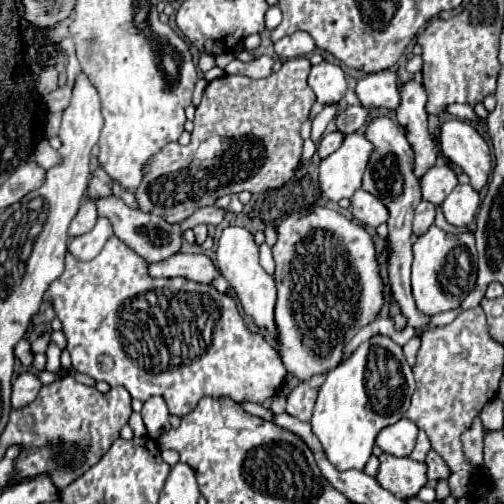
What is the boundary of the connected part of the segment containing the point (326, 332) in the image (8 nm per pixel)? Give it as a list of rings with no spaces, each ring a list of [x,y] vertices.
[[[311,208],[309,214],[293,214],[277,226],[279,240],[273,246],[273,258],[277,262],[277,304],[275,326],[279,332],[279,358],[285,368],[301,382],[317,374],[327,374],[343,362],[343,348],[363,326],[373,322],[383,304],[383,278],[375,254],[375,244],[369,232],[347,220],[343,214],[329,208]]]

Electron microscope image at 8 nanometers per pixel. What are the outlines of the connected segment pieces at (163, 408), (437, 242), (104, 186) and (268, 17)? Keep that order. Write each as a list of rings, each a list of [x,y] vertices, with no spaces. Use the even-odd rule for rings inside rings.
[[[161,396],[149,398],[143,404],[141,416],[143,416],[143,422],[147,426],[147,434],[151,438],[161,438],[171,428],[169,410],[167,410],[167,404],[165,404],[165,400]]]
[[[435,224],[429,226],[425,234],[421,234],[413,244],[413,274],[411,274],[411,286],[413,286],[413,298],[417,302],[417,310],[425,312],[429,316],[447,312],[451,308],[457,308],[461,300],[473,290],[475,278],[477,278],[477,250],[475,250],[475,236],[473,232],[461,232],[455,238],[449,238],[441,228]],[[469,252],[471,270],[463,272],[457,254]],[[461,270],[461,272],[455,272]]]
[[[97,168],[95,172],[91,172],[91,182],[87,186],[85,200],[113,196],[113,184],[115,184],[115,180],[103,168]]]
[[[271,6],[265,14],[265,26],[269,30],[273,30],[273,28],[279,26],[279,22],[281,22],[281,10],[279,10],[279,6]]]

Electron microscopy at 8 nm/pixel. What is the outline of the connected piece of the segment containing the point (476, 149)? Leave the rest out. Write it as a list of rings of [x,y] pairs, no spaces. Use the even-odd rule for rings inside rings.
[[[453,118],[441,126],[439,146],[443,156],[461,166],[471,178],[471,186],[481,190],[491,172],[491,150],[485,138],[465,120]]]

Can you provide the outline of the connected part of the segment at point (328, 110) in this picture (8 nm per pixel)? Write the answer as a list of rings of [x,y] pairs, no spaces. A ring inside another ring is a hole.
[[[336,104],[324,106],[323,110],[312,121],[310,138],[314,142],[321,139],[321,136],[326,130],[328,124],[335,118],[336,108]]]

